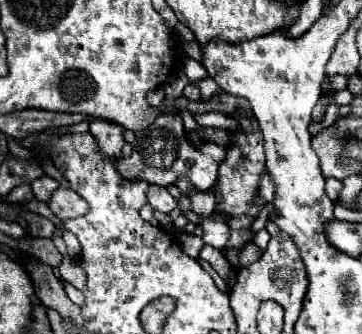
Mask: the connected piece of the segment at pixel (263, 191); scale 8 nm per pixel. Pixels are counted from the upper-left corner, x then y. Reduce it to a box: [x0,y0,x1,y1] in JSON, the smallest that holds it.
[258,173,274,203]

